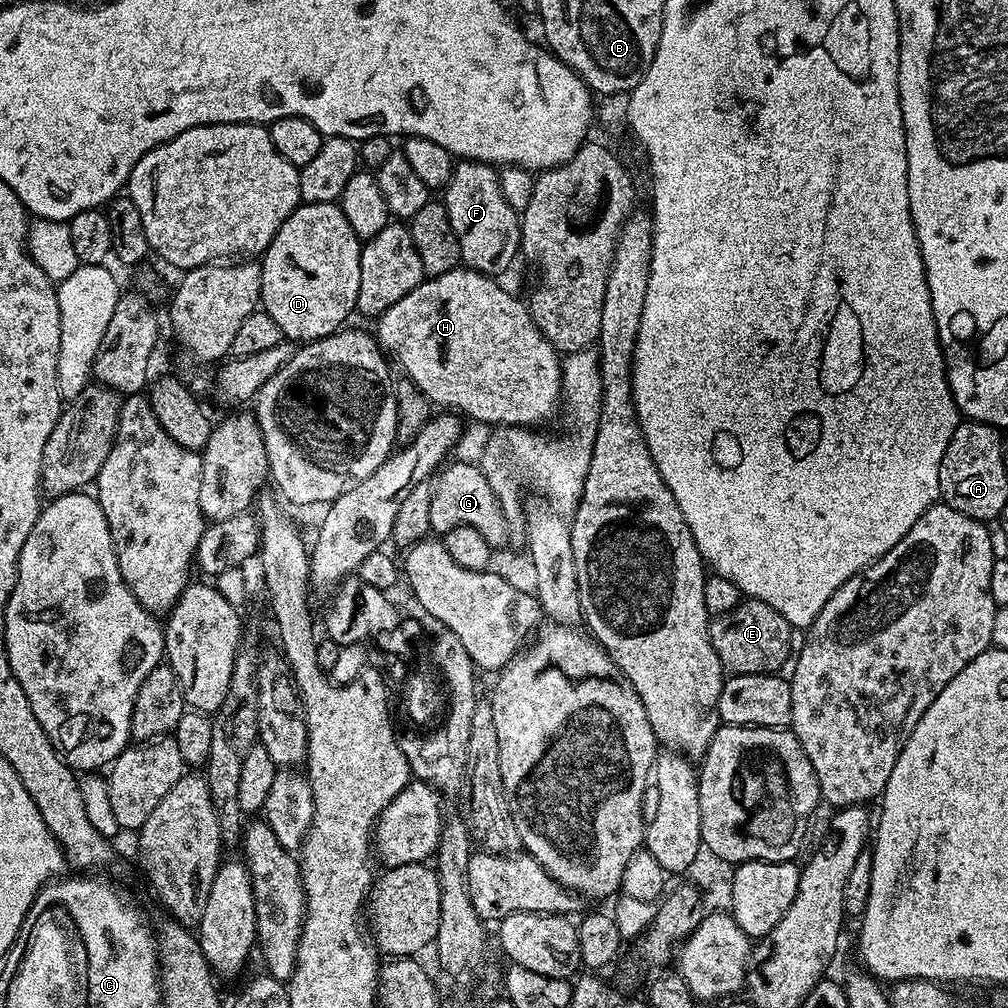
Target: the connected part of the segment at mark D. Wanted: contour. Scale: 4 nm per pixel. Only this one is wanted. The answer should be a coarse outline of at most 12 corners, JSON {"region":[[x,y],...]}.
{"region":[[305,204],[259,261],[281,337],[356,312],[362,241],[340,205]]}

